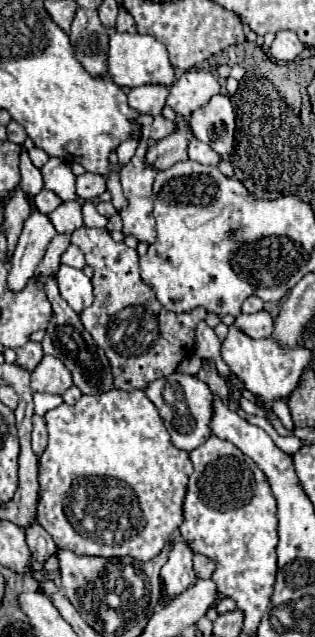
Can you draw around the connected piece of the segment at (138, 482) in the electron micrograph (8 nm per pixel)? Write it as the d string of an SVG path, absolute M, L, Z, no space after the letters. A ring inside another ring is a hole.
M112 389L100 395L82 395L76 405L68 405L62 403L56 409L50 409L46 415L46 427L48 427L48 445L44 449L44 453L38 459L38 483L40 483L40 491L38 491L38 523L50 533L50 537L54 539L58 549L70 549L76 555L98 555L98 557L134 557L136 561L150 561L152 557L156 557L164 543L178 531L180 521L182 521L182 501L184 501L184 493L186 493L186 485L188 485L188 477L192 473L192 463L188 459L186 451L176 449L170 443L170 435L164 429L158 409L154 407L154 403L140 391L120 391L120 389Z

